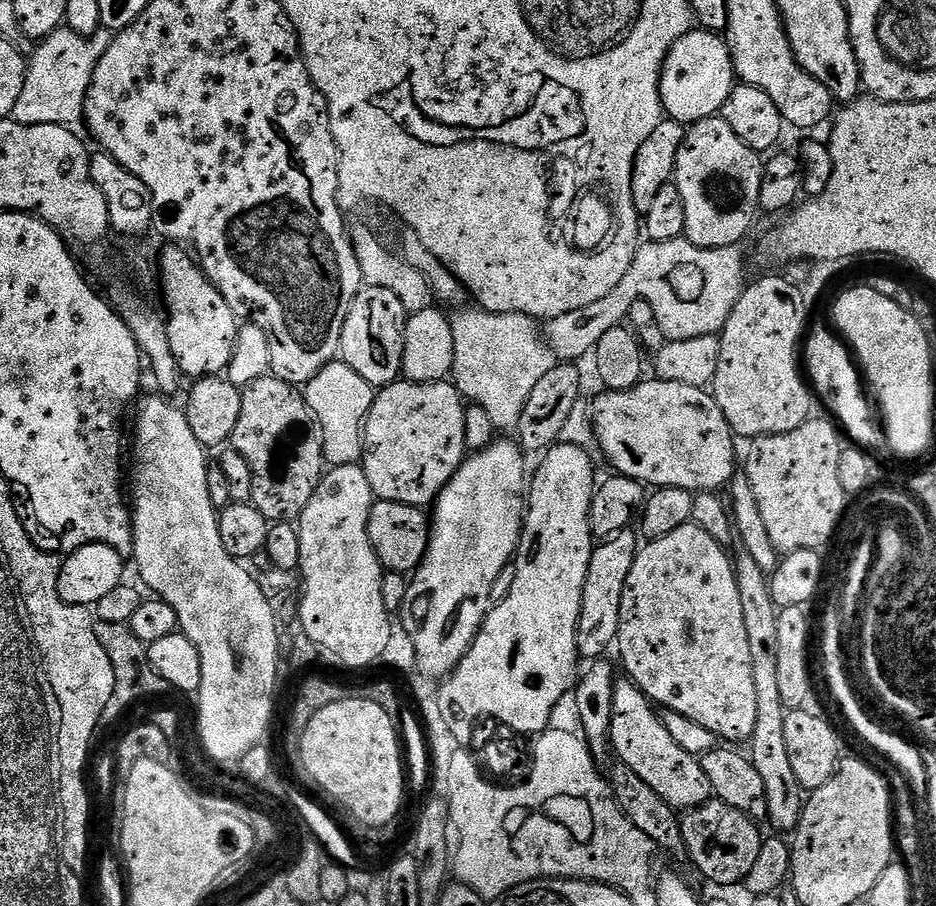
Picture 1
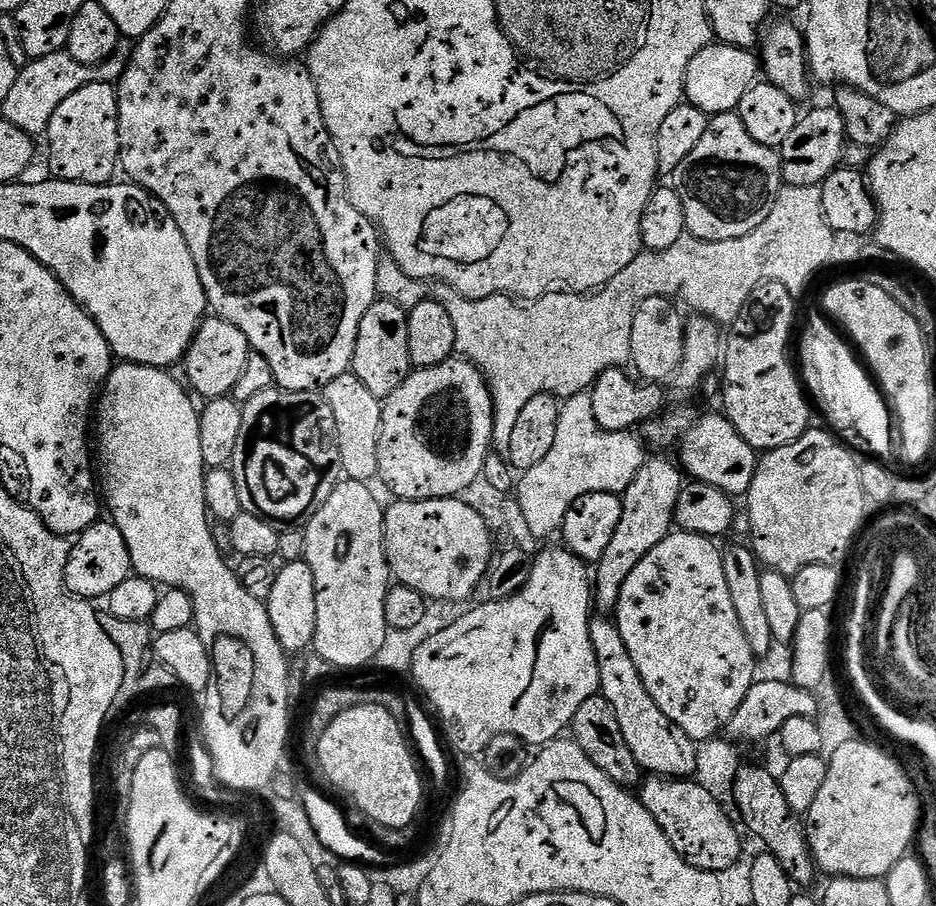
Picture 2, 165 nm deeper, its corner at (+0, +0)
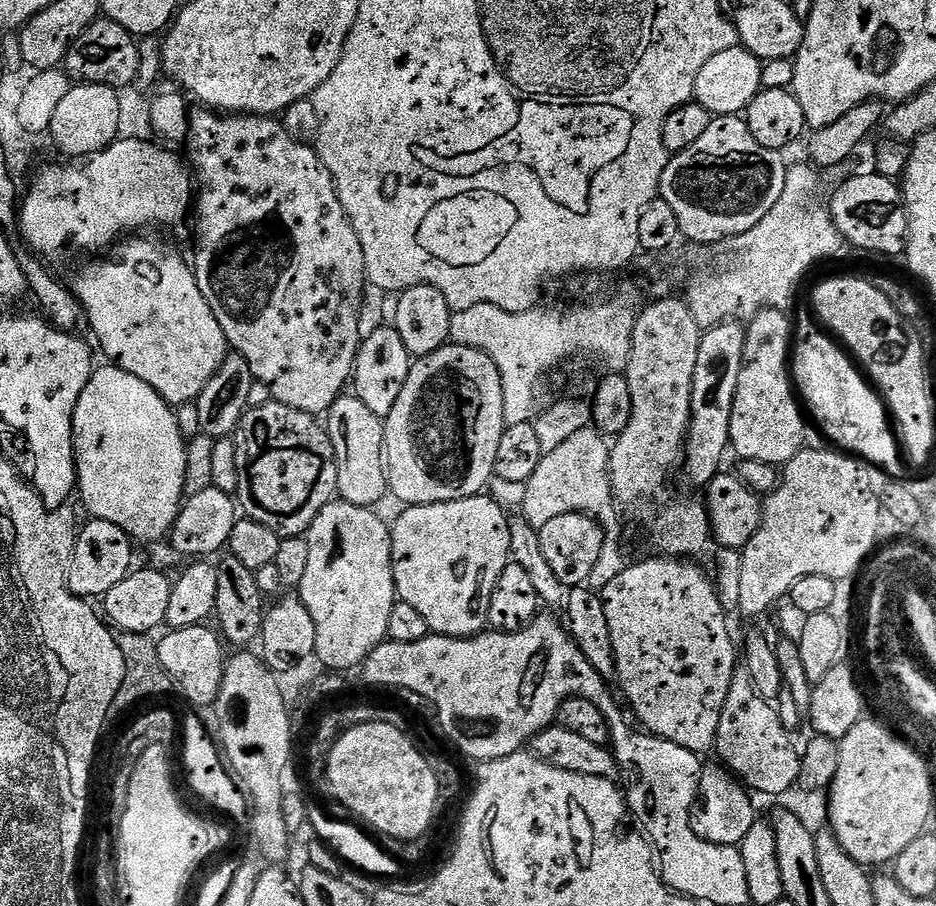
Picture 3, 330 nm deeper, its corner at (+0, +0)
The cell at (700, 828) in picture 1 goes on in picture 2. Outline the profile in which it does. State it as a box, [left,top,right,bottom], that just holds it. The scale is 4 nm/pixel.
[638,775,741,874]

